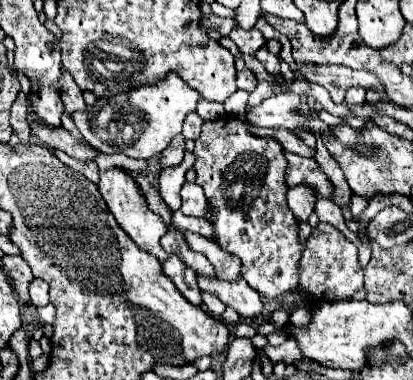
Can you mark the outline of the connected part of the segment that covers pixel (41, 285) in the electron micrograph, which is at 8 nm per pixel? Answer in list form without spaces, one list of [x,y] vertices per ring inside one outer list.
[[[35,278],[31,282],[31,286],[29,286],[29,296],[31,296],[35,306],[47,306],[47,302],[49,302],[49,286],[43,280]]]

